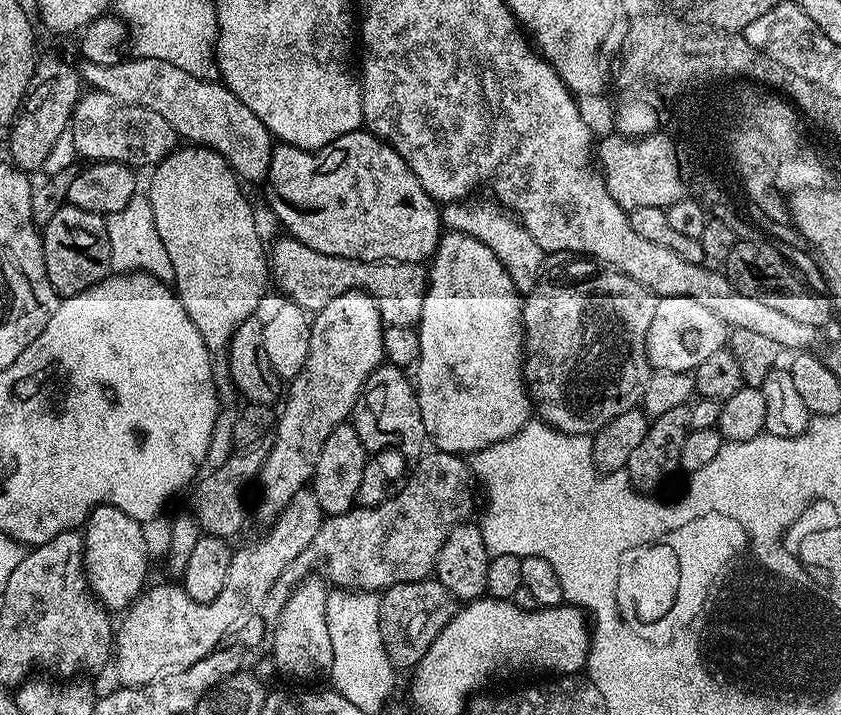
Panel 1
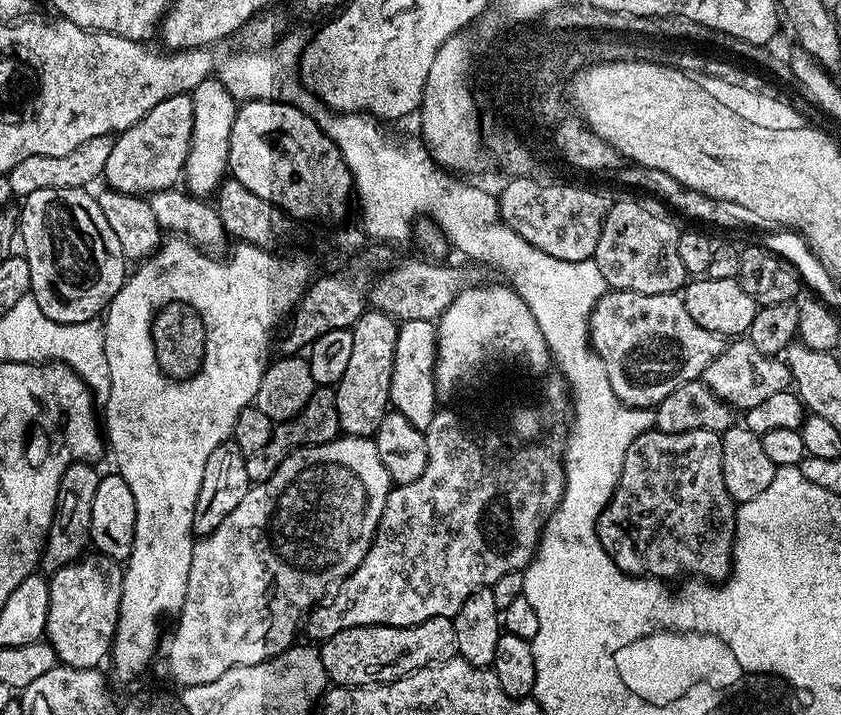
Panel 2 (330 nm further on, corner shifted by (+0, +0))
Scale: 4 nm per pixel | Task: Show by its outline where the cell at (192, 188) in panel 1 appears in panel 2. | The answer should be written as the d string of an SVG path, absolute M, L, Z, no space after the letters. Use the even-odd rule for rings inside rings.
M216 76L204 79L190 95L194 106L194 132L183 179L191 195L204 198L213 195L227 175L230 130L233 129L239 103Z

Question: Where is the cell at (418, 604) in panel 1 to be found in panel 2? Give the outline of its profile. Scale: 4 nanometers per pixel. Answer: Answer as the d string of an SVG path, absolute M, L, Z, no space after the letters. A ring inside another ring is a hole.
M447 616L430 618L409 628L399 628L389 624L344 628L330 639L323 641L319 645L319 650L322 666L326 666L329 681L341 688L367 688L369 684L389 684L391 680L396 680L399 676L408 676L427 664L437 664L440 660L448 660L451 656L457 655L454 626Z

